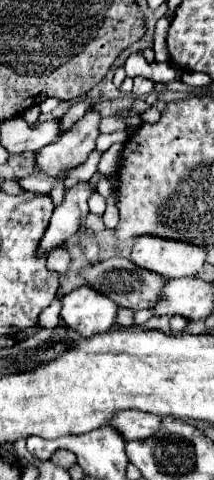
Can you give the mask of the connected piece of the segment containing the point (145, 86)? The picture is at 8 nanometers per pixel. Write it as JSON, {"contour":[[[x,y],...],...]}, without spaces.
{"contour":[[[135,77],[133,81],[135,81],[135,83],[133,83],[131,93],[133,93],[133,95],[137,95],[137,97],[151,93],[151,89],[155,87],[155,83],[153,83],[153,81],[149,81],[149,79],[145,79],[145,77]]]}

